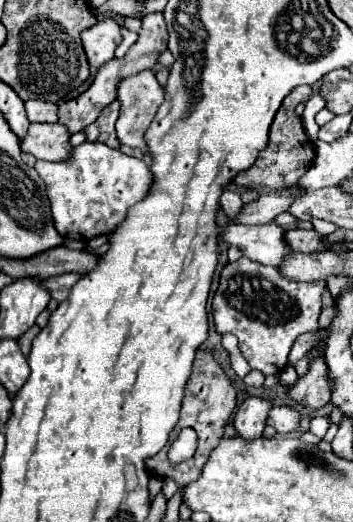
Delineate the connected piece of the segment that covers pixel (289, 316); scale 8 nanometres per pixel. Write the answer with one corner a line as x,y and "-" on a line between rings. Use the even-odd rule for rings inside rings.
243,256
221,270
217,304
213,304
215,328
219,334
233,332
237,336
239,350
251,368
261,370
265,376
277,374
285,368
295,338
317,328
325,286
325,280
291,282
279,276
273,266
263,266

